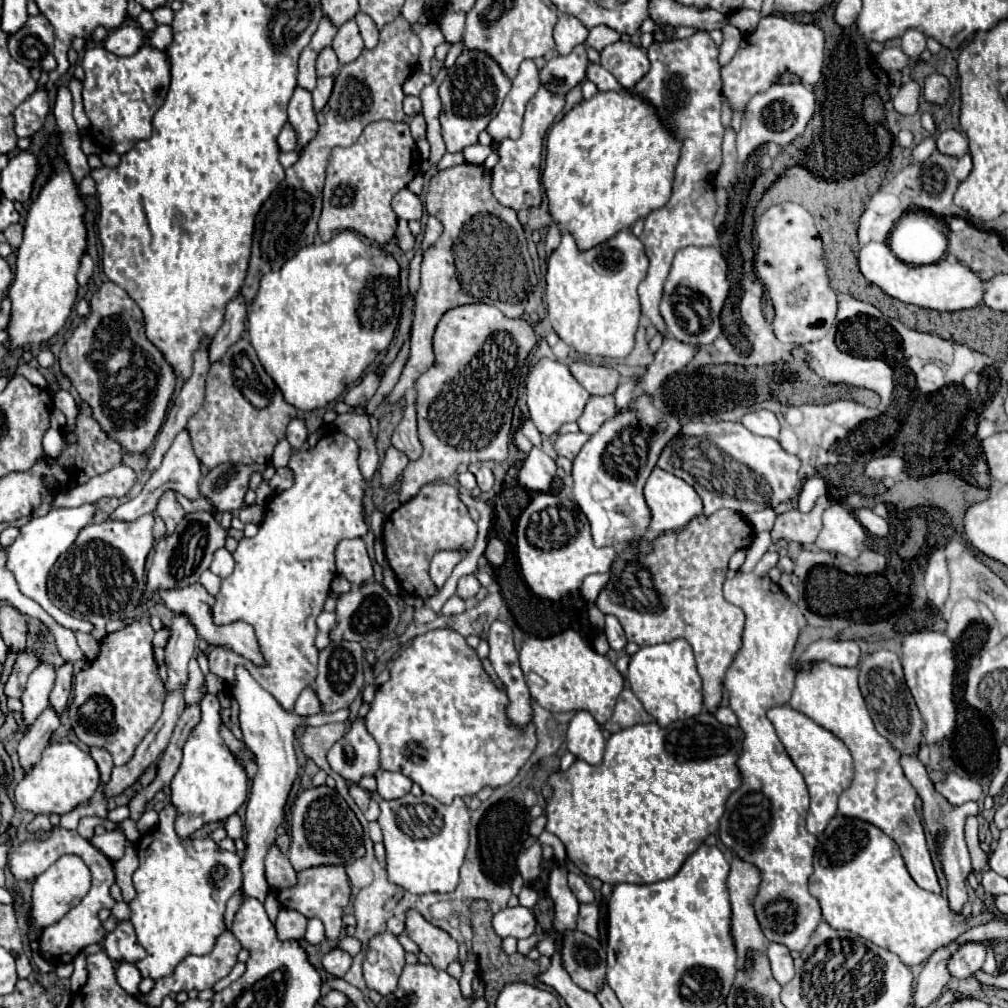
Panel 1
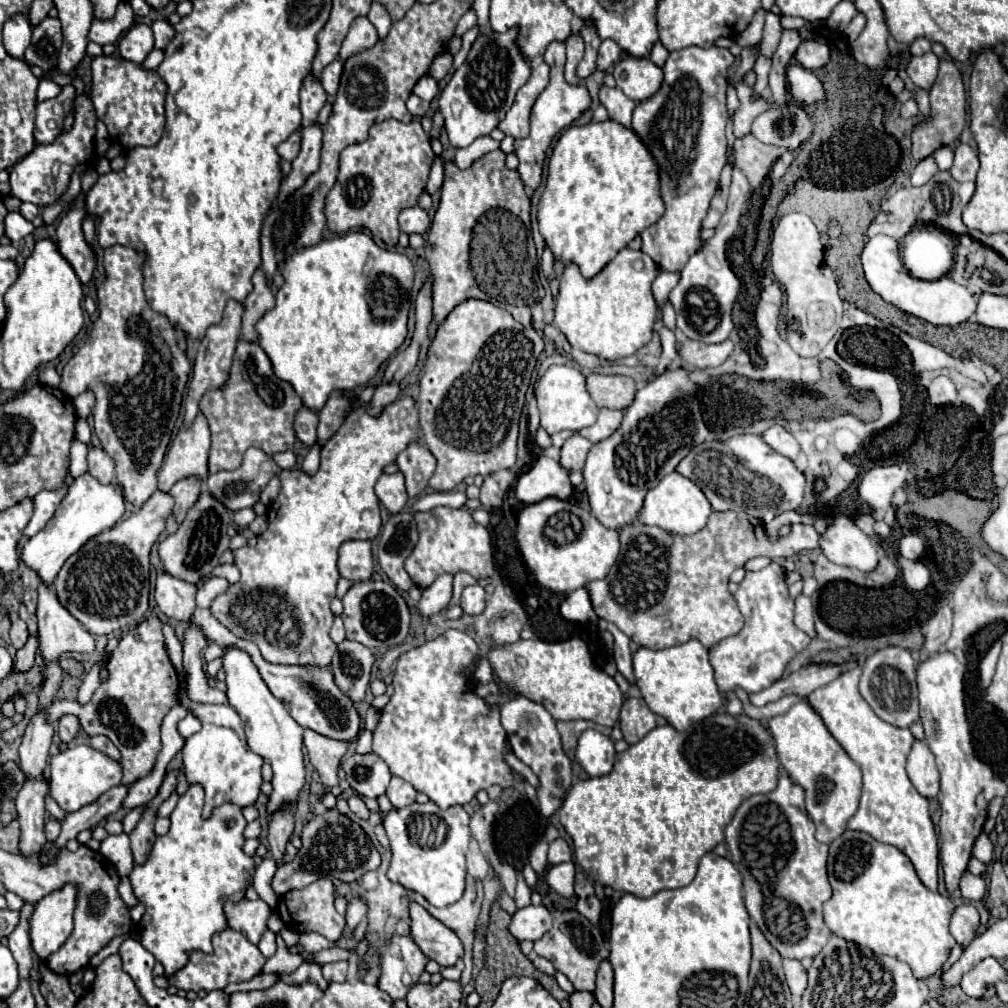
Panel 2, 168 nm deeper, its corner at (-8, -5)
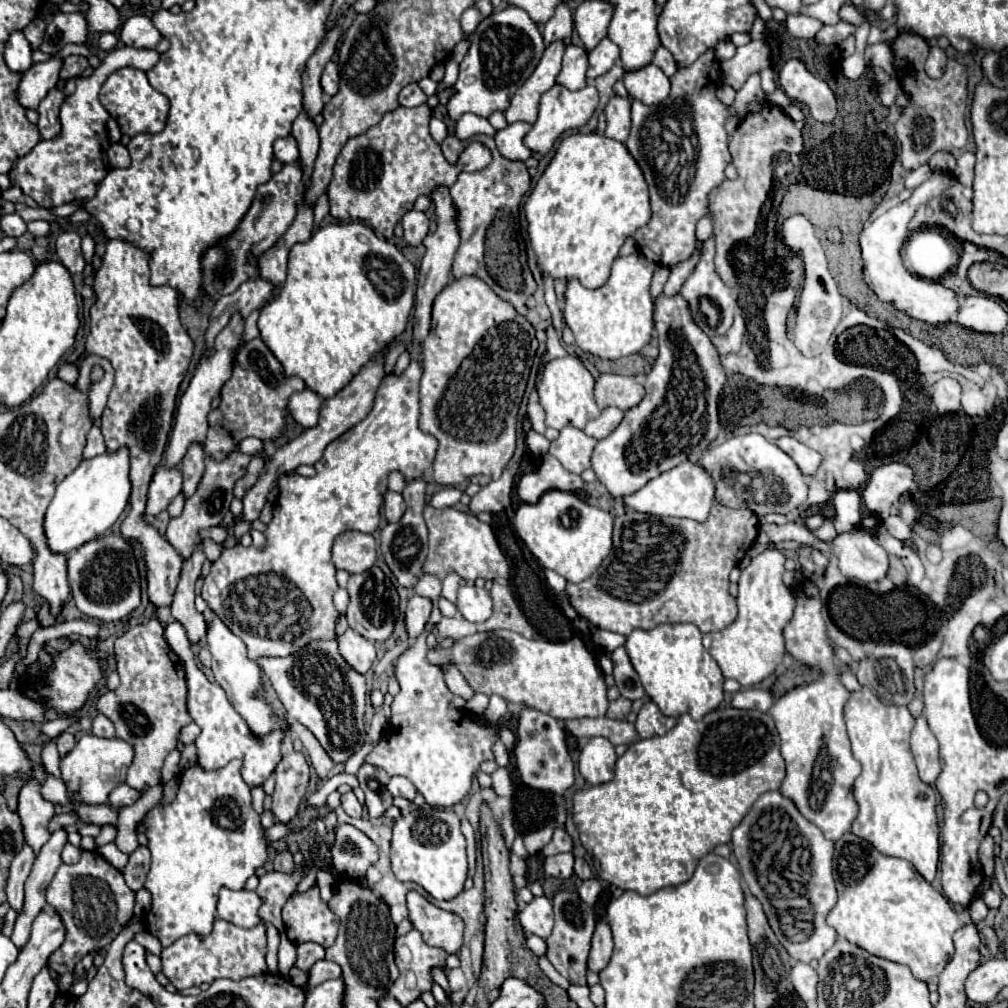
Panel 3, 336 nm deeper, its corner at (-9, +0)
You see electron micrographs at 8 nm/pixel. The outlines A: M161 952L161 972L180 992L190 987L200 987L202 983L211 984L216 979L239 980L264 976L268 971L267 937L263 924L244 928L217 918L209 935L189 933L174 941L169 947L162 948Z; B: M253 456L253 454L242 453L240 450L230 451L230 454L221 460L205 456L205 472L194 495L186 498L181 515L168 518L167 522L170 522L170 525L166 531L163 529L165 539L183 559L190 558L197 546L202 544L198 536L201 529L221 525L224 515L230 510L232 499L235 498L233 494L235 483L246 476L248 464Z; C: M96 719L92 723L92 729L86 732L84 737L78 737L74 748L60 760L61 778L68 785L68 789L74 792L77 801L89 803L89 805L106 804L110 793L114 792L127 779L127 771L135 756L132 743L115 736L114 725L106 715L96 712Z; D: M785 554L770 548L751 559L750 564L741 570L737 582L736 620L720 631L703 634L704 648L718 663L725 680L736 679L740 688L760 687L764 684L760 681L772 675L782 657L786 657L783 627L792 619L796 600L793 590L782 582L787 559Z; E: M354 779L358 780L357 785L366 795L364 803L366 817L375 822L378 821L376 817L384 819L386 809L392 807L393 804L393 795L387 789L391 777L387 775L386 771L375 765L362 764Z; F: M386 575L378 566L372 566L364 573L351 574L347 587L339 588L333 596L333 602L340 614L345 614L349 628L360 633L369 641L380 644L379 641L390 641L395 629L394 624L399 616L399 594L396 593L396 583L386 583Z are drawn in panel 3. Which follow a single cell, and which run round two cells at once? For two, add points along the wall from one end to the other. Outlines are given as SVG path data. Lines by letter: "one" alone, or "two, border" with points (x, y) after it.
A: one
B: one
C: two, border (89, 732), (105, 738), (114, 736)
D: one
E: one
F: two, border (346, 588), (348, 601), (345, 614)

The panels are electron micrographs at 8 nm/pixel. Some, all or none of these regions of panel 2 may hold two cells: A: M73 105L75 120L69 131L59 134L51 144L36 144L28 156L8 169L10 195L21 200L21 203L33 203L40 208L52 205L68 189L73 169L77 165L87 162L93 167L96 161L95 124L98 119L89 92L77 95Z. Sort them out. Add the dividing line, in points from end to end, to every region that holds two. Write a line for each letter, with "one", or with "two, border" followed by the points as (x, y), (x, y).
A: one

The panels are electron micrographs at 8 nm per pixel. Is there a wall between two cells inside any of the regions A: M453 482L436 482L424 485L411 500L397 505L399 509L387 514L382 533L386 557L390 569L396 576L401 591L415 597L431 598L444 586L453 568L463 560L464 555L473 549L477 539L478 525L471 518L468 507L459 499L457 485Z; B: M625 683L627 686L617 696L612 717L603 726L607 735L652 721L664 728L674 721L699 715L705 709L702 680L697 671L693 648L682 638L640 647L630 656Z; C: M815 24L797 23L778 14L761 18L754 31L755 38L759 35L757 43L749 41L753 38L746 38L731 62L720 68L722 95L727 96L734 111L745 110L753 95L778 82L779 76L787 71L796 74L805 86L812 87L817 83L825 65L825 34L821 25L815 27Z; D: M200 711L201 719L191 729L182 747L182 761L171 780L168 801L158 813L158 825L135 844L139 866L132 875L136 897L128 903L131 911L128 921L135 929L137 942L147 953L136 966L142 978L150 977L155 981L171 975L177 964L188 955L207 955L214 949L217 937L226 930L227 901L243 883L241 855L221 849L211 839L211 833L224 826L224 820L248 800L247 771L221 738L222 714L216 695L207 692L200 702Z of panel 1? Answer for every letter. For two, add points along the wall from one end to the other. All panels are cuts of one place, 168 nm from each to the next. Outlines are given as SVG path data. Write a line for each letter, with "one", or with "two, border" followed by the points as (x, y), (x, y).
A: two, border (464, 554), (460, 550), (443, 549), (430, 559), (429, 580), (438, 589)
B: two, border (626, 686), (641, 703), (654, 720)
C: one
D: two, border (168, 801), (176, 811), (173, 829), (182, 837), (186, 837), (206, 822), (223, 820)

